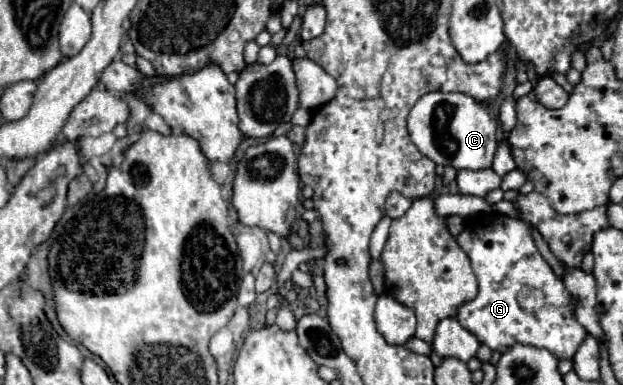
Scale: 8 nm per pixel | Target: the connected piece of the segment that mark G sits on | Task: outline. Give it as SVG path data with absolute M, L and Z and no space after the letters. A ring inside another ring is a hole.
M489 214L465 222L457 242L467 252L479 282L479 294L457 310L461 326L497 352L505 352L515 344L527 344L549 350L557 360L571 360L587 330L575 318L573 296L565 290L563 280L553 274L539 254L531 236L531 224L503 214ZM537 290L543 294L541 306L529 304L529 298L535 298Z

